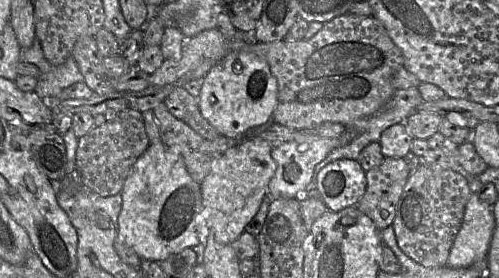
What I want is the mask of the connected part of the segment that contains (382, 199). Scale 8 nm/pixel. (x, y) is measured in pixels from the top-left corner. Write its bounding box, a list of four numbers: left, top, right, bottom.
[357,157,409,231]

